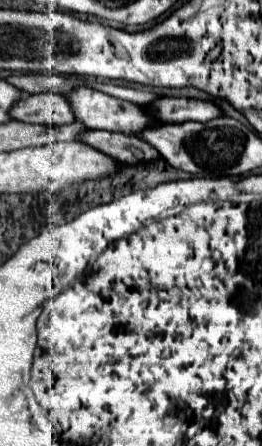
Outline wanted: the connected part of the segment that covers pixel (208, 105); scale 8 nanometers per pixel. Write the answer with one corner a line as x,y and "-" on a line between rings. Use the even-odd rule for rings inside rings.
161,97
151,105
151,113
161,123
183,123
183,121
211,121
223,115
223,109
213,101
189,99
189,97

